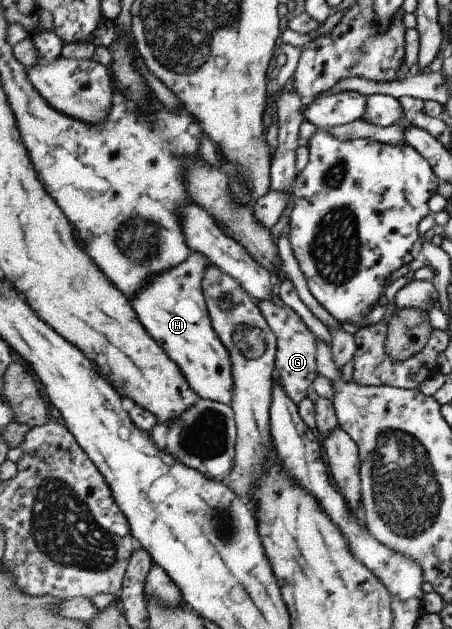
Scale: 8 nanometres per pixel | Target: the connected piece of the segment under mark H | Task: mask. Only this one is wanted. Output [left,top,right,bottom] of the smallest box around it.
[132,252,236,405]

